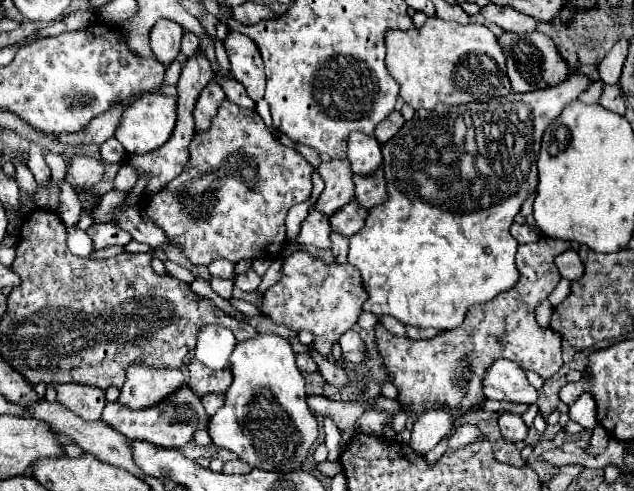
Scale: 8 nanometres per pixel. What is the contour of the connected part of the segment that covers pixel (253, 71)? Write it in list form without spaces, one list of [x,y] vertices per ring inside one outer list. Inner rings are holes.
[[[230,31],[224,39],[224,49],[228,53],[234,79],[246,87],[252,101],[260,101],[264,97],[266,77],[262,57],[254,41],[242,33]]]

